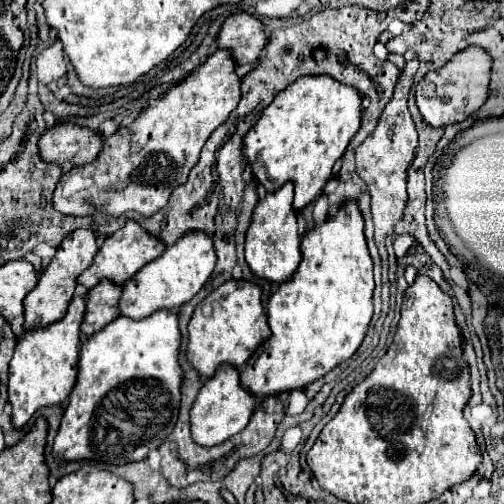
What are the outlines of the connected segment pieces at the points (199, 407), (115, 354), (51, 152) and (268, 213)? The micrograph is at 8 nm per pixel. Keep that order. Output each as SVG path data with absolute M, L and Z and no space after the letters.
M218 366L216 374L204 382L190 412L190 428L194 442L198 442L200 446L214 446L228 440L230 436L246 428L254 414L254 408L256 400L248 398L248 394L240 390L240 372L234 366Z
M158 310L142 320L118 316L106 328L92 334L80 350L78 378L54 440L54 456L58 460L88 458L104 464L122 464L144 460L150 450L162 446L166 436L174 430L180 408L180 386L184 380L182 366L178 364L180 344L178 314L170 310Z
M62 122L52 128L48 128L38 142L40 156L46 162L58 162L58 164L84 164L92 162L100 150L102 150L102 136L92 130L78 124Z
M286 182L276 192L268 192L254 208L252 224L246 232L246 262L252 272L270 282L286 282L296 272L302 250L300 250L300 234L296 226L296 210L292 206L294 184Z

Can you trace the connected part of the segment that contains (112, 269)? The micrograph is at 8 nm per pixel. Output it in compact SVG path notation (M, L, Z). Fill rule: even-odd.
M128 220L128 222L124 224L124 228L120 228L118 232L114 232L112 236L108 236L108 238L104 240L104 244L100 246L100 250L98 250L94 262L90 264L90 268L86 268L86 270L80 274L78 284L82 284L86 290L90 290L92 286L96 286L96 284L98 284L100 280L104 280L104 278L110 278L110 280L122 284L122 282L126 282L128 278L132 278L142 266L146 266L148 262L156 260L164 250L166 250L166 244L164 244L160 238L148 234L148 230L142 230L142 226L140 226L138 222Z

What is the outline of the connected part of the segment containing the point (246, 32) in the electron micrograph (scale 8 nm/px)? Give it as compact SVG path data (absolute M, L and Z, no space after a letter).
M242 10L228 16L218 34L218 48L230 48L238 64L256 62L264 54L266 44L268 36L262 22Z

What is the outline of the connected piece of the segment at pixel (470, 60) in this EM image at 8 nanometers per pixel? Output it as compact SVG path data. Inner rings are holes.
M468 46L466 50L458 52L446 66L442 66L436 72L428 72L424 80L418 82L416 106L422 118L434 128L464 122L472 112L482 108L482 104L486 102L490 74L492 74L492 56L486 50L482 50L480 46Z

